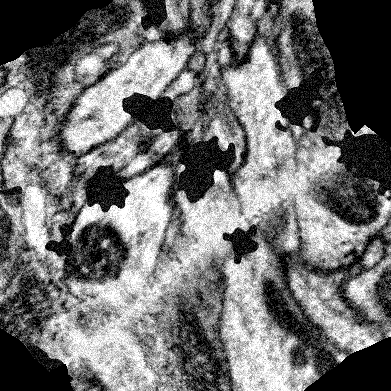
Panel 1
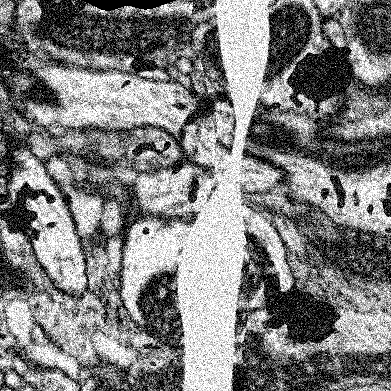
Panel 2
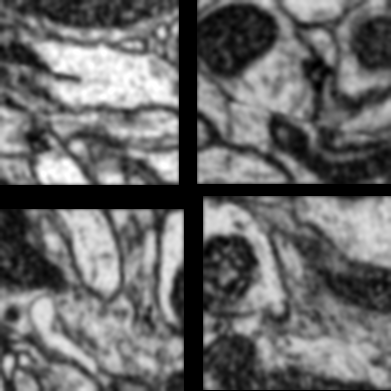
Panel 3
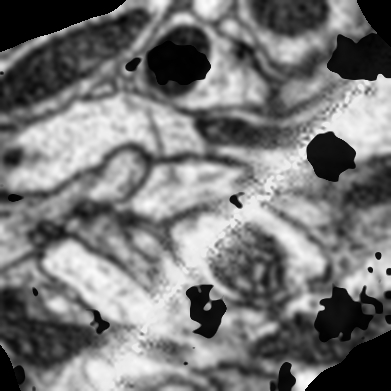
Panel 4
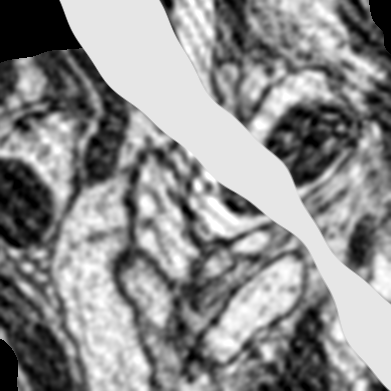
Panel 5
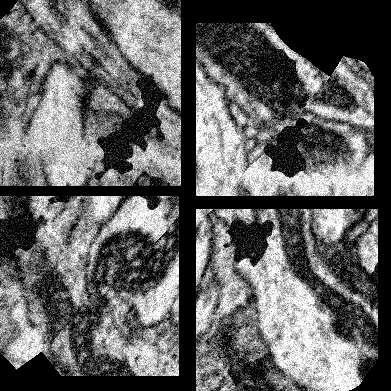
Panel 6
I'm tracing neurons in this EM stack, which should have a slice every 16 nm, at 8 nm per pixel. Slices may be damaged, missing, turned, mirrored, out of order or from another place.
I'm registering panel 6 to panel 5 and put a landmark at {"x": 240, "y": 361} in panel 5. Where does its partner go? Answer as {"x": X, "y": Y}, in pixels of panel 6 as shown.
{"x": 40, "y": 65}

